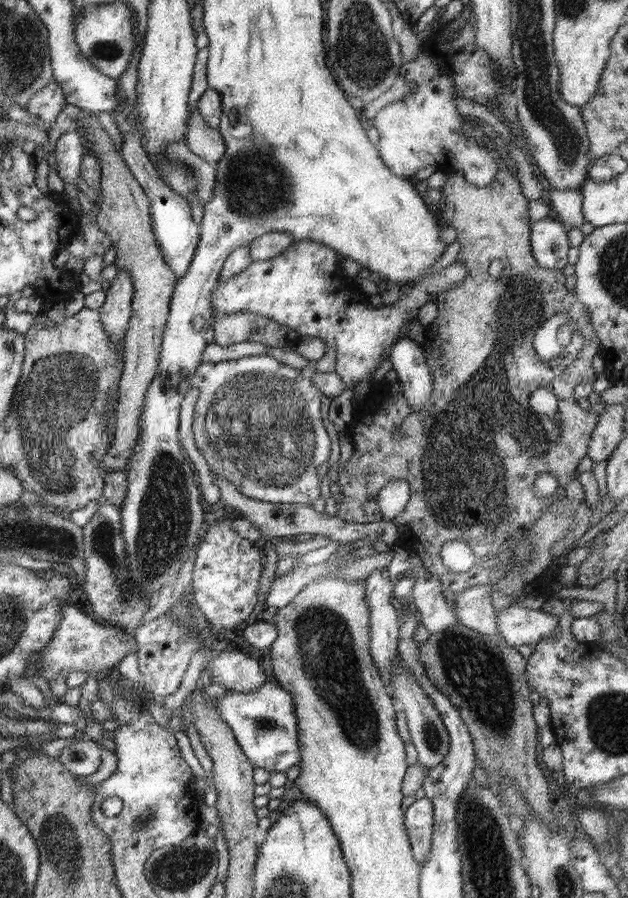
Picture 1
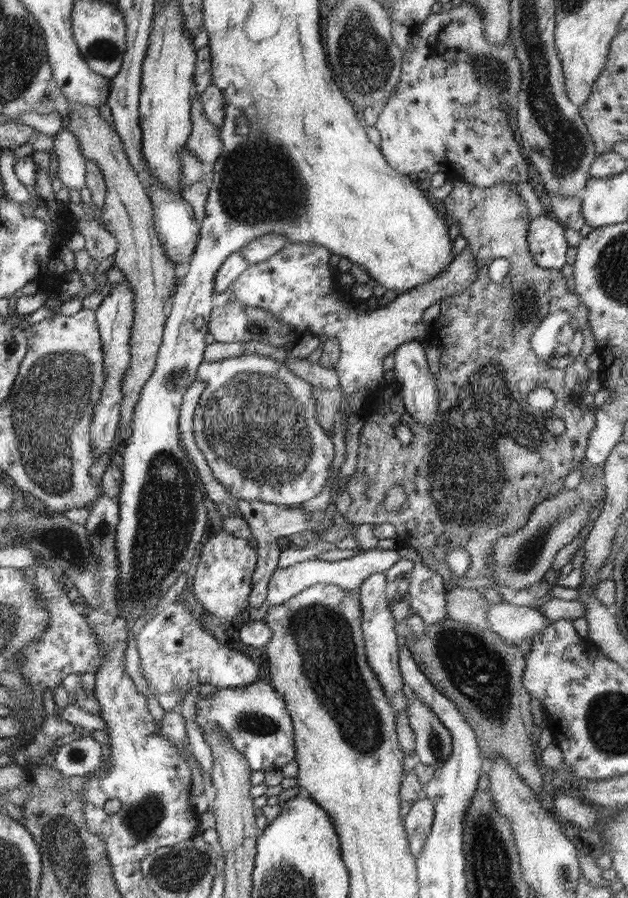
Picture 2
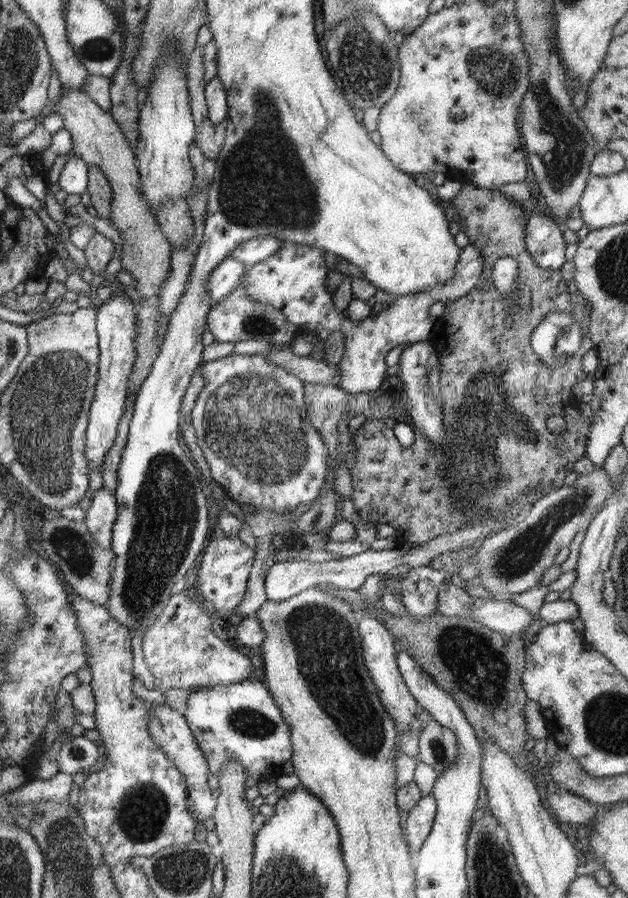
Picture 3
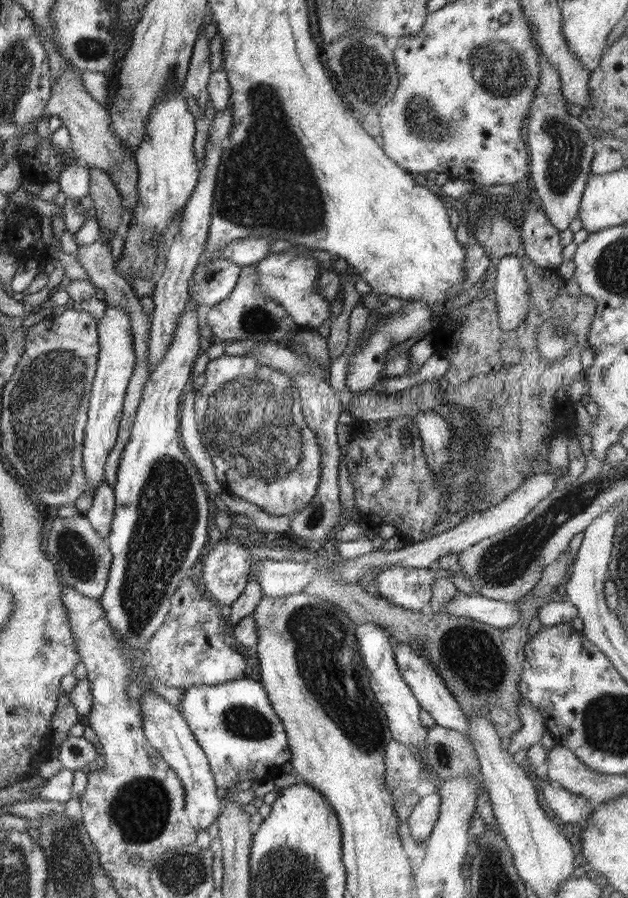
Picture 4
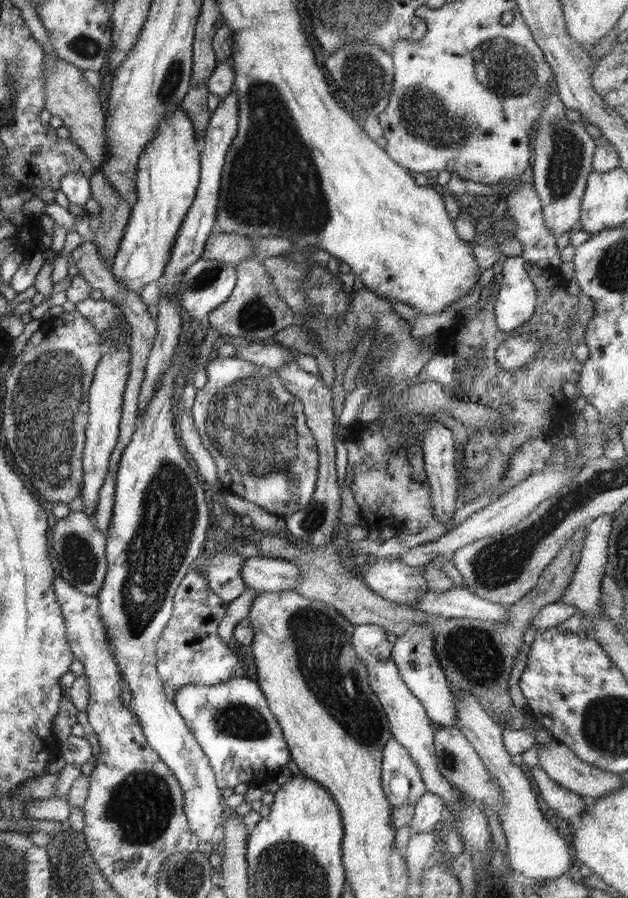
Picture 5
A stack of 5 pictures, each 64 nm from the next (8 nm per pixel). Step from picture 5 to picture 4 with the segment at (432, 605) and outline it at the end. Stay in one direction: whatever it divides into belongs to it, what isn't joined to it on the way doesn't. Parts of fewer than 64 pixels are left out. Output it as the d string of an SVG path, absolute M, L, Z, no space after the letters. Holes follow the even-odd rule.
M458 592L454 600L448 600L446 613L468 617L494 628L512 628L520 620L520 607L517 602L504 602L489 599L477 593Z

